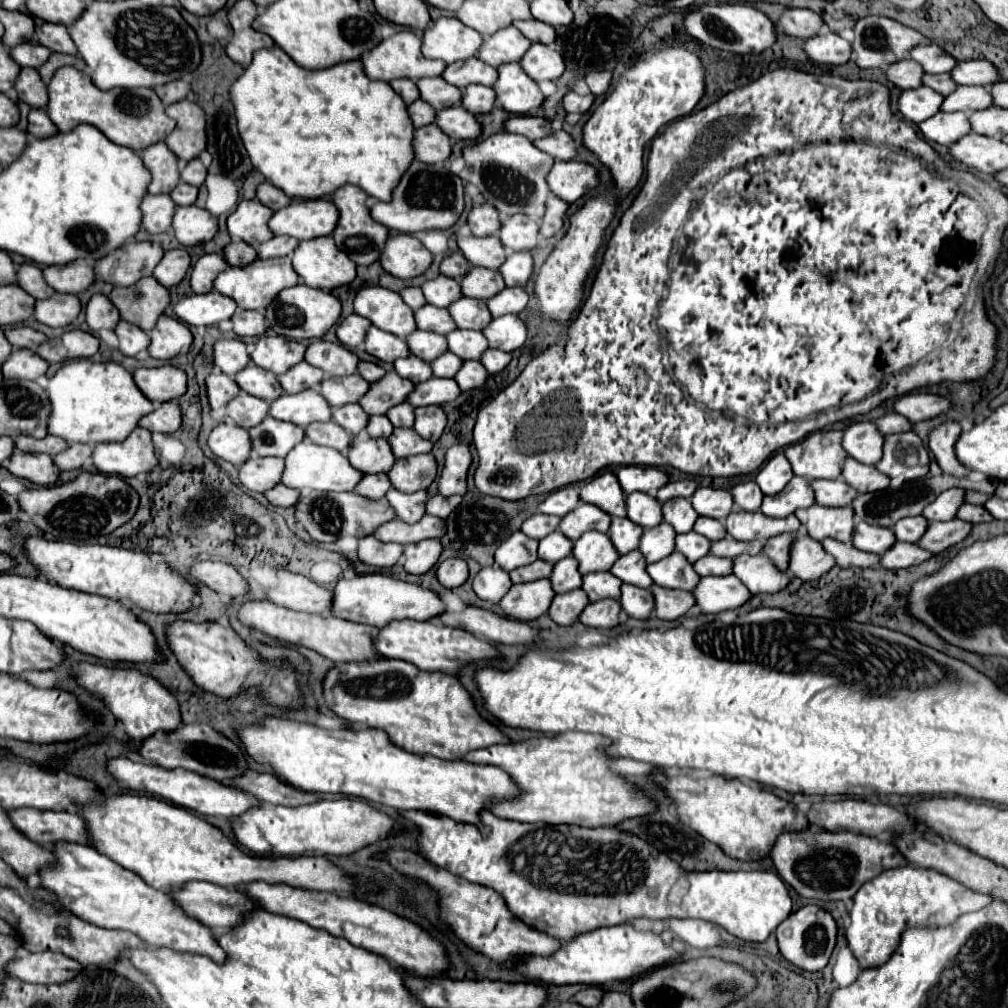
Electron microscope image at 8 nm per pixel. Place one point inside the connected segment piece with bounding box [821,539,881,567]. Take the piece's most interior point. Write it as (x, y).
(846, 555)

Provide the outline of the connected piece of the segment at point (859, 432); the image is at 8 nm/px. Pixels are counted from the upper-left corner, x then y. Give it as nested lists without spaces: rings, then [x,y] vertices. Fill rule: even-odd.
[[[861,421],[845,429],[843,447],[853,459],[865,465],[875,465],[883,455],[883,439],[885,437],[877,431],[877,425],[871,421]]]

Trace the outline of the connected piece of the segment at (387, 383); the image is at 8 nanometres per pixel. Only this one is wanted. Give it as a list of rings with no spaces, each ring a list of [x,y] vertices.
[[[391,371],[381,381],[371,383],[369,395],[365,395],[365,399],[361,399],[359,405],[369,415],[385,415],[391,407],[405,403],[413,389],[415,383],[411,383],[409,379],[401,379],[395,371]]]

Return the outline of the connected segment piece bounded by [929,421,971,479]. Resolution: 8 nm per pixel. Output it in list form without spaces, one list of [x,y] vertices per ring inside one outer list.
[[[947,421],[939,425],[935,431],[929,435],[929,449],[933,451],[939,467],[943,469],[945,475],[951,477],[967,477],[971,471],[959,463],[955,455],[955,443],[961,435],[961,425],[957,421]]]

